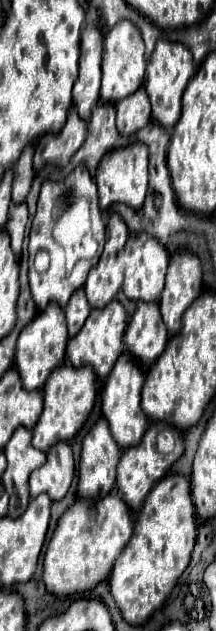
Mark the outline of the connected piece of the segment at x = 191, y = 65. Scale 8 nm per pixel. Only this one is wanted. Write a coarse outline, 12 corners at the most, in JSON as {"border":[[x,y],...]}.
{"border":[[159,40],[145,90],[153,118],[173,128],[195,62],[181,42]]}

